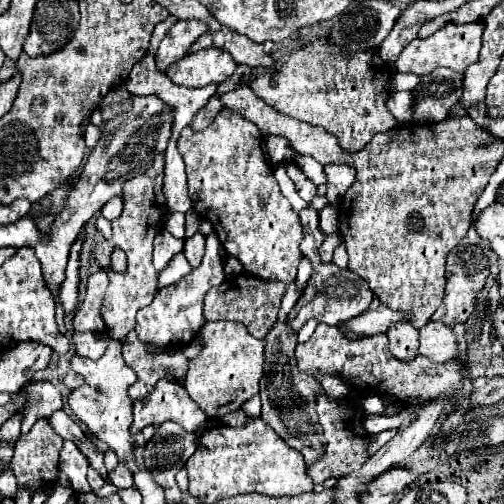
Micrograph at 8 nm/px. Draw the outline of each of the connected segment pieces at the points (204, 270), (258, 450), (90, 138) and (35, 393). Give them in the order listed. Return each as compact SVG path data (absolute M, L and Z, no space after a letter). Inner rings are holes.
M202 220L200 222L200 232L206 236L205 254L202 263L198 268L194 268L188 276L184 276L180 282L158 290L158 294L152 300L152 304L138 312L136 332L138 332L138 338L142 342L160 344L160 346L162 344L166 344L166 346L170 346L170 344L172 346L174 344L188 344L188 342L192 342L196 338L198 328L202 328L202 324L206 322L204 316L202 316L204 296L212 286L218 286L226 276L224 276L223 262L219 255L222 245L216 233L212 231L212 224L208 220Z
M262 416L250 418L244 426L212 426L204 430L196 452L186 460L190 488L188 492L200 502L218 502L236 494L258 492L266 496L294 496L312 492L314 482L304 472L304 458L290 448Z
M90 122L90 124L86 126L86 134L84 134L84 136L86 136L86 146L88 146L88 148L94 148L94 146L98 144L100 136L102 136L102 130L98 130L98 126Z
M30 380L18 392L26 396L26 404L18 410L18 416L24 416L22 418L24 434L38 418L52 416L56 410L62 408L62 396L58 388L48 380Z

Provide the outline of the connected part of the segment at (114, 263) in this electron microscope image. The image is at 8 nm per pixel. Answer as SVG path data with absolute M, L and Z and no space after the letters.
M116 248L112 254L110 254L110 268L114 272L124 272L126 270L126 254L122 252L122 248Z

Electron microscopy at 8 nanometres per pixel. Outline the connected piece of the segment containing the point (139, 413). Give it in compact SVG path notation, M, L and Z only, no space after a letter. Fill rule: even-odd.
M160 380L156 388L134 402L134 422L130 426L130 434L136 436L144 426L162 424L166 420L178 422L188 432L200 430L200 408L190 400L188 392L170 380Z

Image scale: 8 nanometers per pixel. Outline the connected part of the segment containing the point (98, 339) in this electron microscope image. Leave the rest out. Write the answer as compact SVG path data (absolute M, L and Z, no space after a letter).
M76 334L74 336L74 346L76 346L76 354L90 358L90 360L98 360L106 346L108 346L108 336L98 336L98 334Z

